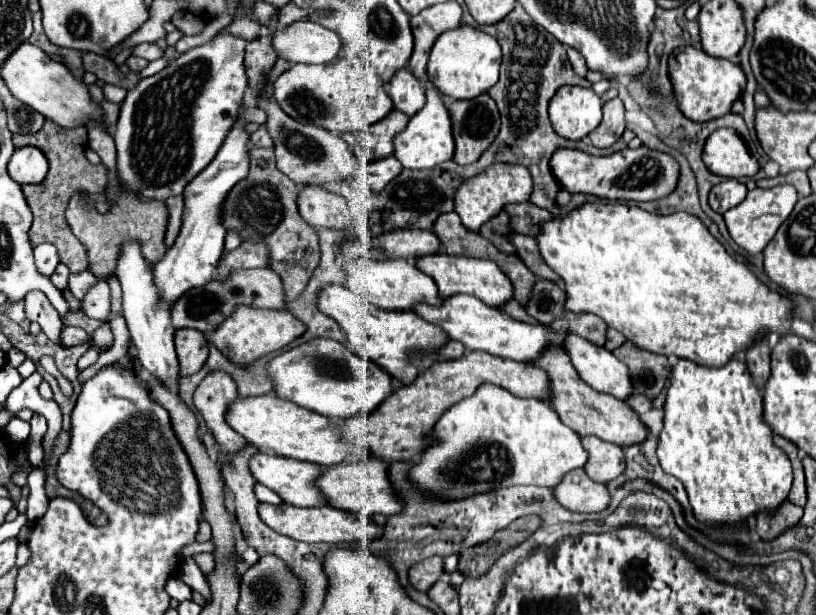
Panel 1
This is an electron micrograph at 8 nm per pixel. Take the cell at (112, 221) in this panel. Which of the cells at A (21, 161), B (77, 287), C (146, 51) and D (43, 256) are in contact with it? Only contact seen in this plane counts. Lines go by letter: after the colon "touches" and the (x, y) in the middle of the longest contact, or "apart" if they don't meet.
A: apart
B: touches (93, 274)
C: apart
D: apart

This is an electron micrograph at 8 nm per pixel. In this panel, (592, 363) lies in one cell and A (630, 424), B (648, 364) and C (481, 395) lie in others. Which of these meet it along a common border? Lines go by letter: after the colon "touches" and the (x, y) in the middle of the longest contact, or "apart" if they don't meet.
A: touches (587, 382)
B: touches (628, 369)
C: apart

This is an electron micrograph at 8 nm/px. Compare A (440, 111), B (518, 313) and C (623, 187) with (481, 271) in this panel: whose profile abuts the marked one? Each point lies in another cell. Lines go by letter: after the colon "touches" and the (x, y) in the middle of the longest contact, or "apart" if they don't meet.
A: apart
B: touches (506, 302)
C: apart

